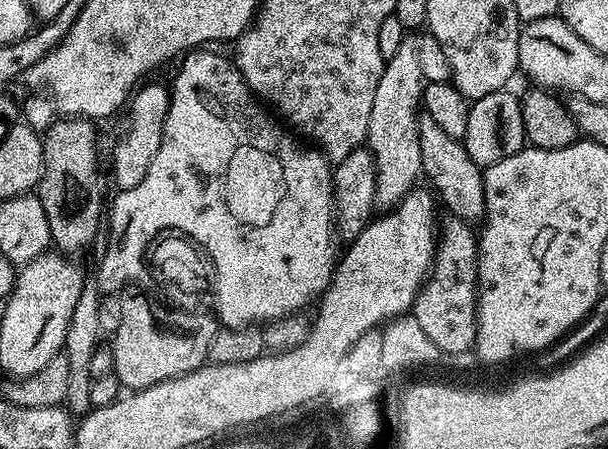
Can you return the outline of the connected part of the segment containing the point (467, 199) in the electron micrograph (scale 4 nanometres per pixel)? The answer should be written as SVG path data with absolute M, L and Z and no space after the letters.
M425 115L418 118L418 135L422 177L430 180L429 188L436 194L437 200L446 204L445 212L467 223L481 222L486 215L483 170L470 158L465 144L452 139L452 135L448 135L431 117Z

